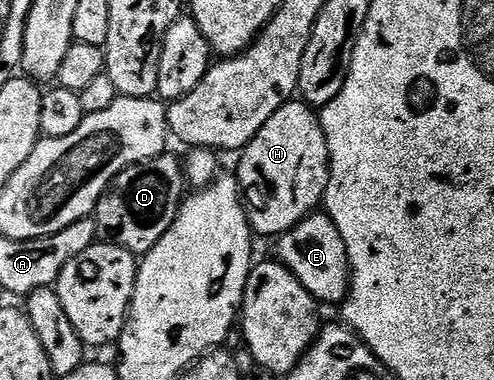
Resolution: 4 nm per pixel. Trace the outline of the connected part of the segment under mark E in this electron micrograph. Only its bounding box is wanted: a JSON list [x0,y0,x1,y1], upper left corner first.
[276,213,349,305]

